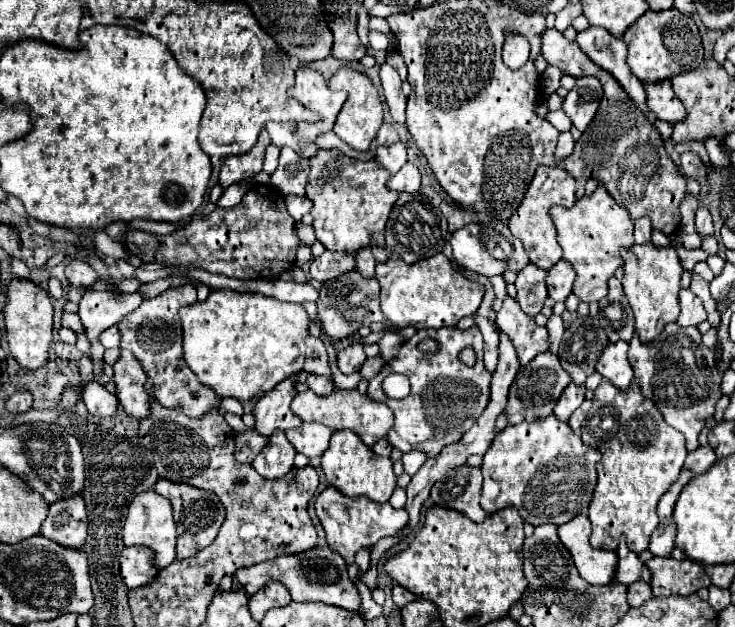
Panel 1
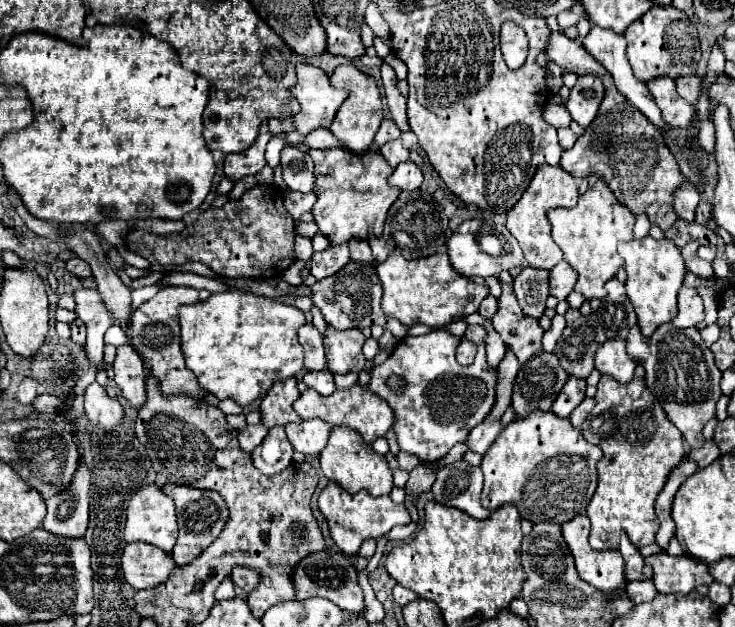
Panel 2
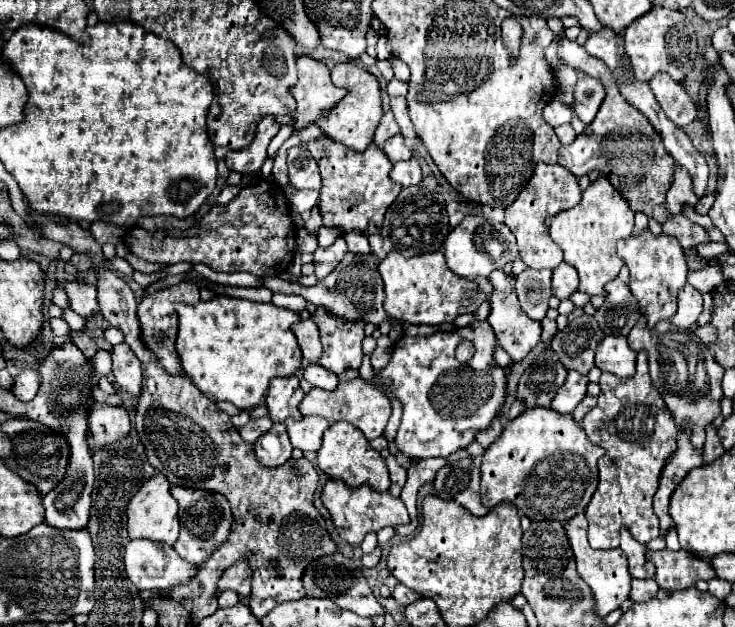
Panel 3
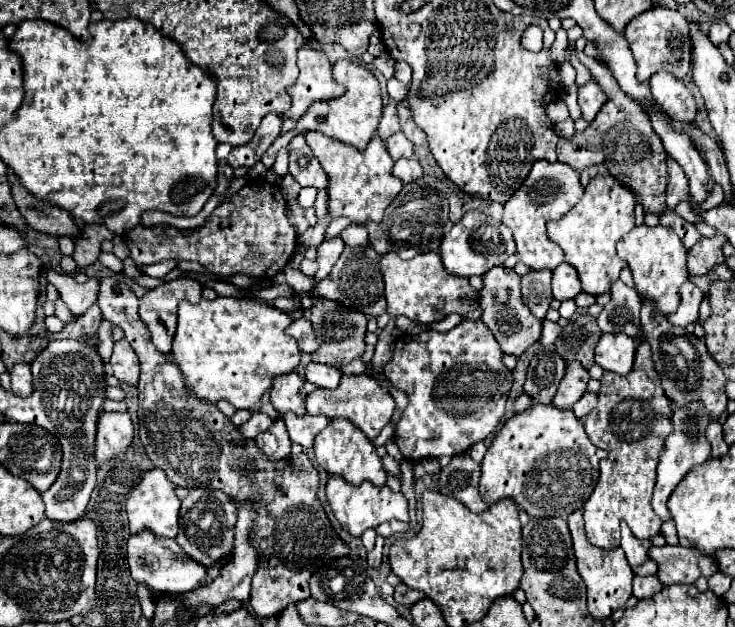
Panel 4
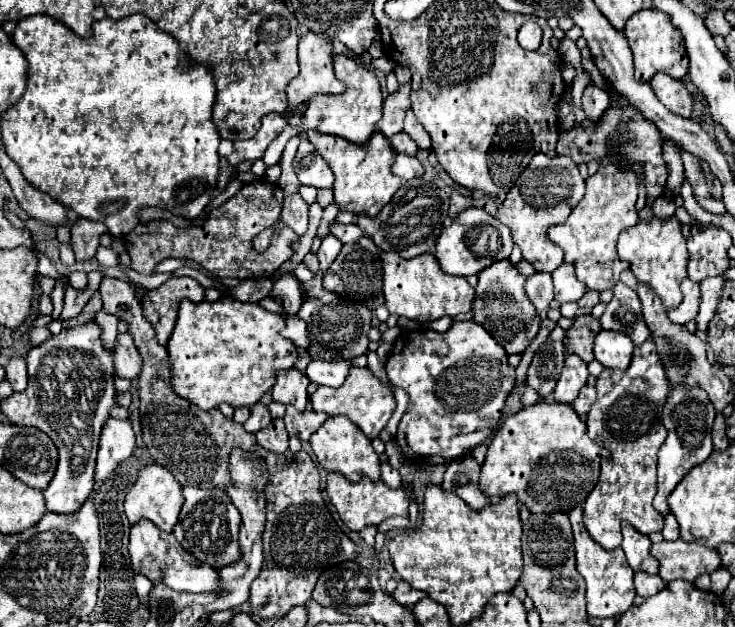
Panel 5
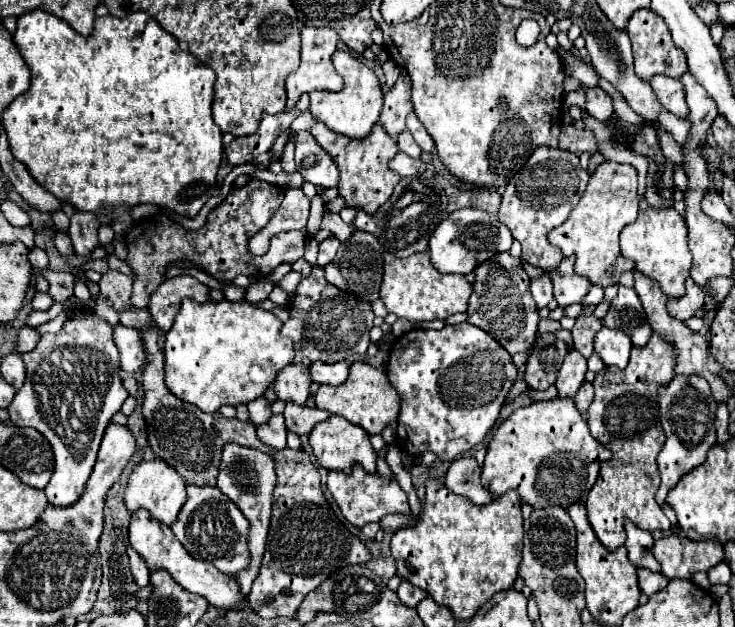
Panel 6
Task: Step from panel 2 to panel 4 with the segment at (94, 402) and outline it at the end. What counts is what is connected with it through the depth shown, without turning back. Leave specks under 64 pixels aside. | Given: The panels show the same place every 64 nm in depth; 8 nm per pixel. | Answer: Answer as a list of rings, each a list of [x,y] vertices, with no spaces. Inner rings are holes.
[[[102,412],[96,432],[96,460],[110,462],[120,452],[126,452],[134,440],[134,426],[130,414]]]

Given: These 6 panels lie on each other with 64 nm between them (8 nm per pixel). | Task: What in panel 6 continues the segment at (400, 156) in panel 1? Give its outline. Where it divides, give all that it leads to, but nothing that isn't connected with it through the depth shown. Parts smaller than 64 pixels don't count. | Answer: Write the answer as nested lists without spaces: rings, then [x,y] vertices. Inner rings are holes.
[[[404,130],[404,132],[396,138],[396,142],[398,142],[398,150],[406,152],[406,154],[412,156],[412,158],[420,158],[422,150],[420,150],[420,146],[412,140],[412,134],[410,134],[408,130]]]

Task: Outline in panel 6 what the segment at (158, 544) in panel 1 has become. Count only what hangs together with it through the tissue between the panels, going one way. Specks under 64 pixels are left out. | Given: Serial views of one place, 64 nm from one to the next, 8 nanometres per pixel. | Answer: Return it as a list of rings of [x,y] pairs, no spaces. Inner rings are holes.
[[[162,458],[142,460],[140,464],[136,464],[132,468],[132,474],[128,478],[128,486],[126,486],[126,492],[124,492],[124,504],[130,512],[134,512],[136,508],[146,508],[146,510],[150,510],[150,514],[156,520],[170,526],[176,520],[184,500],[186,500],[184,478],[170,464],[166,464]]]

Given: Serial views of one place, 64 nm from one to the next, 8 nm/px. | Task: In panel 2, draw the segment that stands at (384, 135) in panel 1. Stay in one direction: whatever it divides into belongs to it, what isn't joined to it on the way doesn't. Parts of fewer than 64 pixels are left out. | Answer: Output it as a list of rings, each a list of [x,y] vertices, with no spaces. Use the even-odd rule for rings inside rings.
[[[384,118],[382,120],[382,124],[380,124],[380,130],[376,132],[376,138],[374,138],[374,146],[376,148],[380,148],[380,146],[384,146],[386,142],[390,142],[390,140],[396,140],[396,138],[400,138],[400,130],[398,130],[398,126],[396,126],[396,122],[394,120],[388,120],[388,118]]]

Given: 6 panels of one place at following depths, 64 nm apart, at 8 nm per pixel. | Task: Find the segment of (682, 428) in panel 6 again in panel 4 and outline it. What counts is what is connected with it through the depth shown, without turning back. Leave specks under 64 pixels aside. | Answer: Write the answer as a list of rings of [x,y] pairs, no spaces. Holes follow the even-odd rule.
[[[700,400],[690,402],[688,406],[678,406],[672,404],[672,434],[666,438],[664,442],[664,450],[660,452],[660,460],[658,460],[658,476],[656,476],[656,488],[654,488],[654,496],[652,496],[652,508],[654,512],[662,518],[662,520],[670,520],[670,510],[666,506],[672,490],[678,486],[678,482],[686,476],[688,470],[692,470],[694,466],[706,462],[710,458],[710,444],[706,438],[706,428],[712,422],[708,410],[704,408],[704,404]]]

